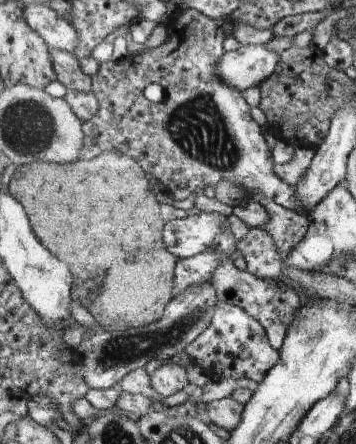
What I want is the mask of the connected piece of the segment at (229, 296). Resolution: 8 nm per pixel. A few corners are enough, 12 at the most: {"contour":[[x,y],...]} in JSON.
{"contour":[[235,260],[213,273],[222,302],[244,308],[283,348],[303,298]]}

